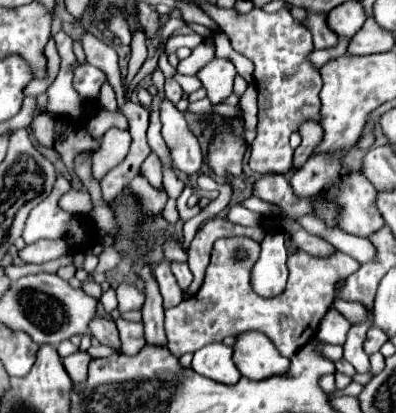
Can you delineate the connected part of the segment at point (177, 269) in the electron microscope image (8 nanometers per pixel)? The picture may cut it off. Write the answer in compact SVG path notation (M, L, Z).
M171 261L171 271L173 271L173 275L175 275L175 279L177 279L179 287L181 287L183 291L187 291L189 283L193 281L193 275L191 275L189 265L187 265L187 263L177 263L177 261Z

